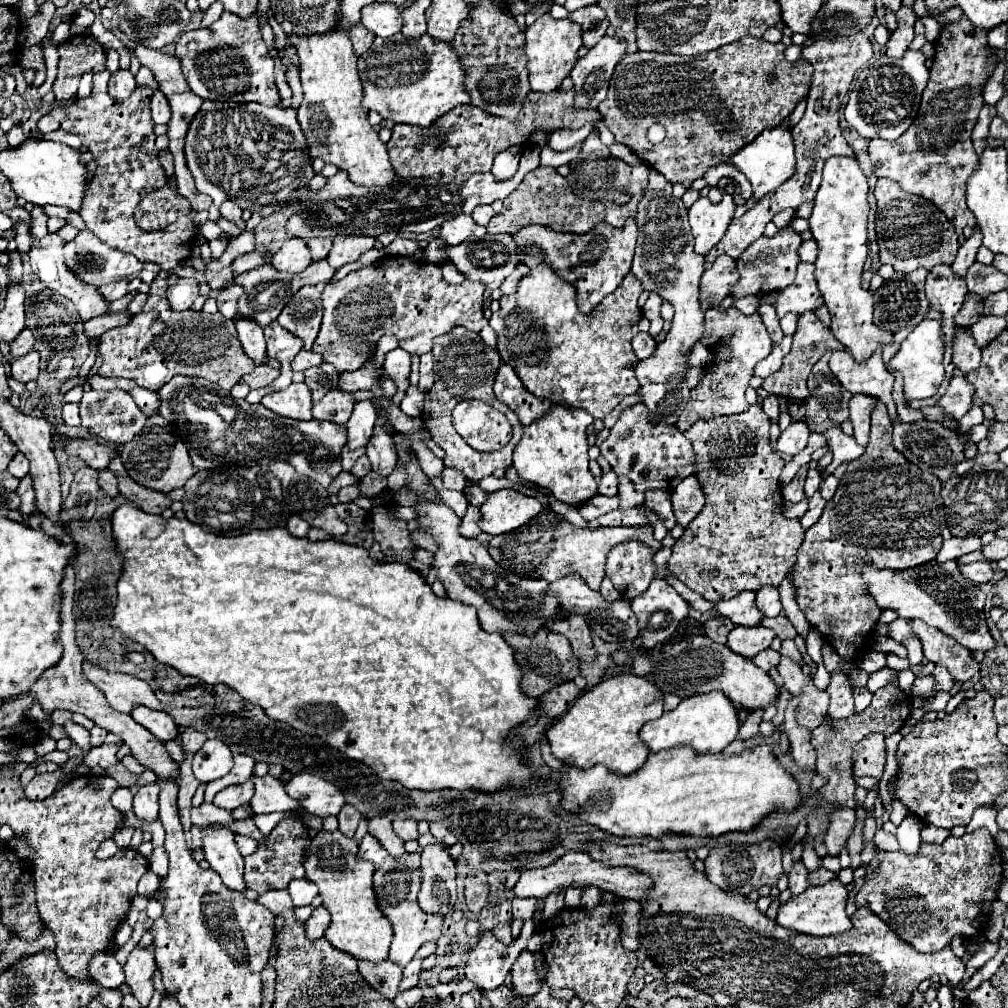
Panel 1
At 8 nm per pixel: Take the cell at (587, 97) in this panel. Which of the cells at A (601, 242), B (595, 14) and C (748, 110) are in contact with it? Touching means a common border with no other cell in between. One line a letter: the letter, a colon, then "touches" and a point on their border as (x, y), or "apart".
A: apart
B: touches (597, 43)
C: touches (610, 79)

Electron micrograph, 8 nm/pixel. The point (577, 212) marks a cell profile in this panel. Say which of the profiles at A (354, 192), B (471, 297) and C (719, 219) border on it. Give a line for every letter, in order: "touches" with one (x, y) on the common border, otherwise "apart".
A: touches (520, 182)
B: apart
C: apart

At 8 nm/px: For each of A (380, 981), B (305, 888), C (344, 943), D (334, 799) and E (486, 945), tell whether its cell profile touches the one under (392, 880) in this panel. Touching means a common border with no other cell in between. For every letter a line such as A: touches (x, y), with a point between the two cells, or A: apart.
A: touches (395, 963)
B: apart
C: touches (375, 899)
D: apart
E: apart

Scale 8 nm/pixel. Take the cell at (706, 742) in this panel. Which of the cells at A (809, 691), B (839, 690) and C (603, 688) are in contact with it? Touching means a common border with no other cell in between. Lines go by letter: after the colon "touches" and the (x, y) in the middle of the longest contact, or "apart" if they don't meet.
A: apart
B: apart
C: touches (640, 730)

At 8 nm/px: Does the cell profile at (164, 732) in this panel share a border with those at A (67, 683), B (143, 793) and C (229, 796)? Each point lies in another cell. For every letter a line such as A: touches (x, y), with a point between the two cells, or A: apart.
A: touches (145, 728)
B: apart
C: apart

